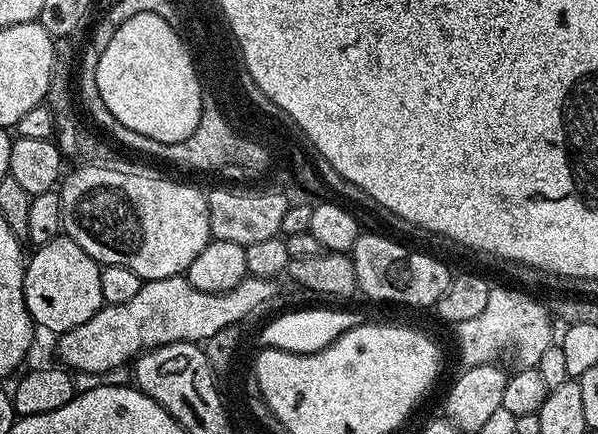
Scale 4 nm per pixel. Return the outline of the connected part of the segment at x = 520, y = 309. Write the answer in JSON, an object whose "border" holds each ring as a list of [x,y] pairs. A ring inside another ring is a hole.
{"border":[[[494,285],[480,314],[455,326],[462,363],[466,367],[490,364],[501,359],[503,354],[511,353],[517,354],[520,367],[536,367],[542,352],[555,342],[551,324],[553,320],[545,304],[519,290]]]}

